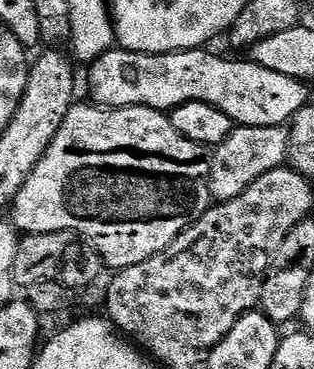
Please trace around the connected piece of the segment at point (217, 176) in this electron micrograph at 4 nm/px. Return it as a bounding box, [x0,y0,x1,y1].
[208,125,288,202]

